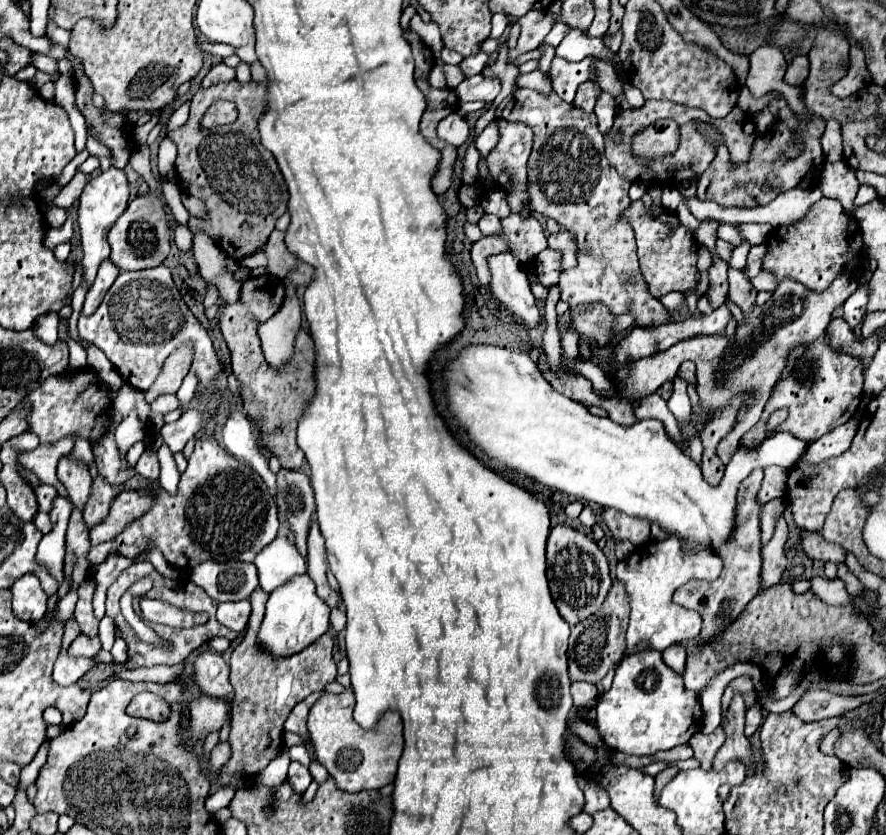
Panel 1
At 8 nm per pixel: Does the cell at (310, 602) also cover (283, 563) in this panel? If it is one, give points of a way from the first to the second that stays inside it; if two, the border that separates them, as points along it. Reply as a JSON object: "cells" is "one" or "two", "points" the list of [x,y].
{"cells":"two","points":[[270,593],[273,592],[273,590],[276,590],[279,586],[284,586],[285,582],[289,582],[291,578],[306,573]]}

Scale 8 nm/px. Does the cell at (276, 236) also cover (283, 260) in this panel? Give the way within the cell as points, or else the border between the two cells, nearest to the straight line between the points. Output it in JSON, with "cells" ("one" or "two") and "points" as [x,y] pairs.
{"cells":"one","points":[[278,249]]}

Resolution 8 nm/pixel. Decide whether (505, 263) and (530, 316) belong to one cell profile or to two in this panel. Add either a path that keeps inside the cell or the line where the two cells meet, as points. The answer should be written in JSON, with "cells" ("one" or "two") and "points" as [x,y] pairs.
{"cells":"one","points":[[528,315]]}

